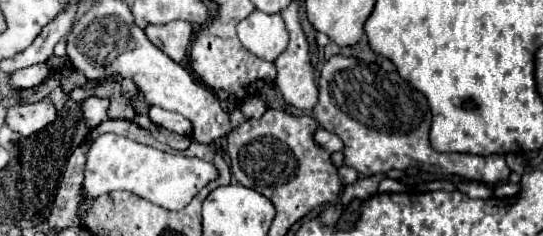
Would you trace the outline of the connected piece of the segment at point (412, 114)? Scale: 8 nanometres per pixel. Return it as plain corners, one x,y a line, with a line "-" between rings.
331,57
319,77
319,103
313,109
323,129
335,133
345,143
345,165
359,171
361,177
387,173
391,169
439,169
441,173
461,175
485,185
509,181
511,169
503,155
473,159
461,153
439,153
431,147
431,109
423,93
413,89
397,71
385,71
377,63
365,63
355,57

